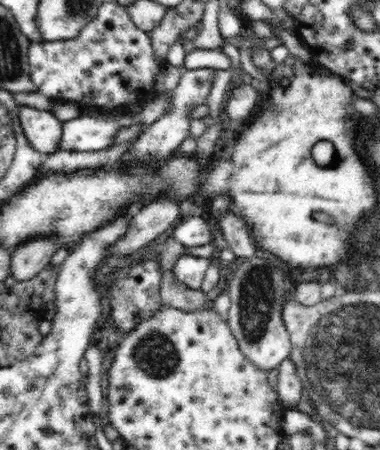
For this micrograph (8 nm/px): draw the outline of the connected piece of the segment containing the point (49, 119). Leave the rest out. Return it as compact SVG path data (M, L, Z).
M19 106L19 119L30 146L44 154L54 153L61 141L62 121L52 112Z

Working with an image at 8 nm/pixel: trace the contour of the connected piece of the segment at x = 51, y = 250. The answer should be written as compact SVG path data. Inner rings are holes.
M36 237L21 242L14 248L10 273L16 281L26 281L41 271L56 252L56 243L50 237Z

